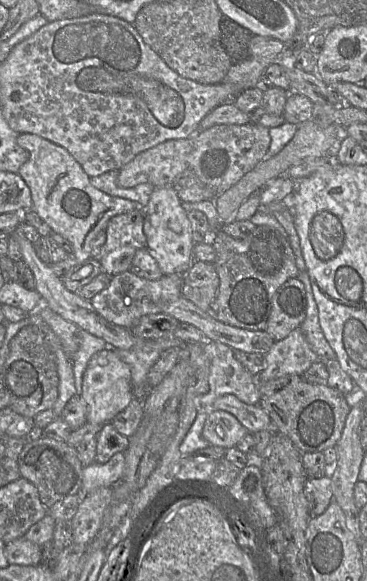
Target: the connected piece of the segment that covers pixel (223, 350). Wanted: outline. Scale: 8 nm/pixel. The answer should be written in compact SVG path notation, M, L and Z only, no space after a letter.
M205 341L204 352L210 360L209 391L198 397L199 410L223 395L234 395L245 404L259 405L259 383L236 360L233 349Z

